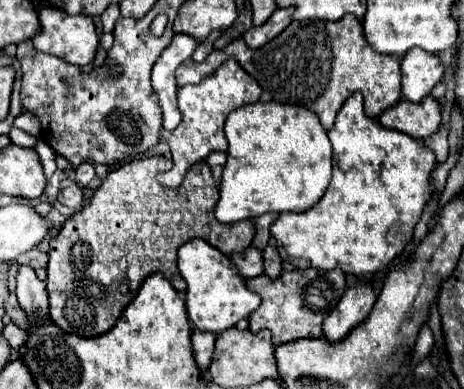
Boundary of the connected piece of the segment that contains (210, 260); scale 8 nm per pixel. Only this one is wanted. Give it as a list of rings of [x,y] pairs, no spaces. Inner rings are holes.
[[[194,238],[180,246],[178,270],[186,280],[186,314],[194,330],[220,334],[232,328],[238,320],[248,318],[250,312],[260,306],[260,296],[244,286],[244,278],[238,274],[230,258],[212,248],[202,238]]]

